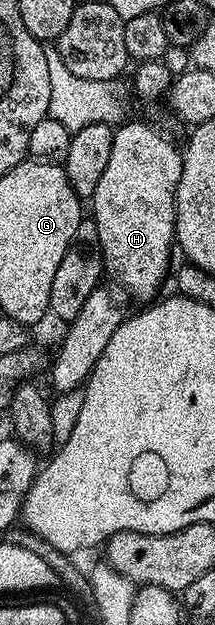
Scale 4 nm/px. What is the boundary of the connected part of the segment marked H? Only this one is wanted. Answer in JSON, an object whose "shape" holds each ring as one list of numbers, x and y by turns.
{"shape":[[121,122,114,130,110,162,90,200,90,218,98,229,105,272,112,274,134,298,152,301,164,278,170,275,168,262,176,238,176,190,184,157,181,148,176,148,158,128,128,122]]}

